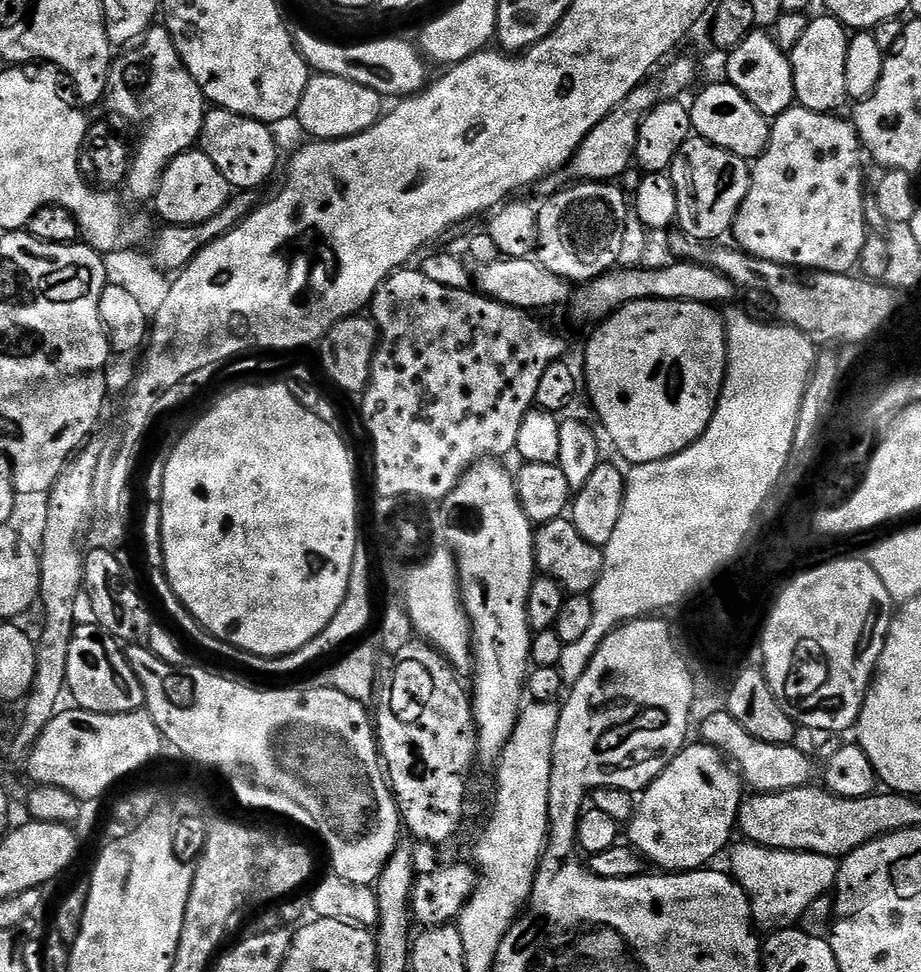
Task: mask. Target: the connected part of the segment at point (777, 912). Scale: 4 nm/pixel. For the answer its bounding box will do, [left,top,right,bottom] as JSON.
[728,841,839,932]

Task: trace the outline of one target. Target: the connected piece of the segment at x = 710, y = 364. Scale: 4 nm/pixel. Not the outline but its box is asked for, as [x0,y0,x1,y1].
[582,300,728,465]

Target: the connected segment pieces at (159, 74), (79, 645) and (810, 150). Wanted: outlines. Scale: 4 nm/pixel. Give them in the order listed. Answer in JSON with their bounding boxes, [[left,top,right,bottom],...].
[[106,26,206,201],[66,622,144,714],[730,106,870,273]]

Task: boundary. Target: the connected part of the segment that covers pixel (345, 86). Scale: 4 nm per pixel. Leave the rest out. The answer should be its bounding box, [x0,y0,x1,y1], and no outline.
[294,72,385,140]

